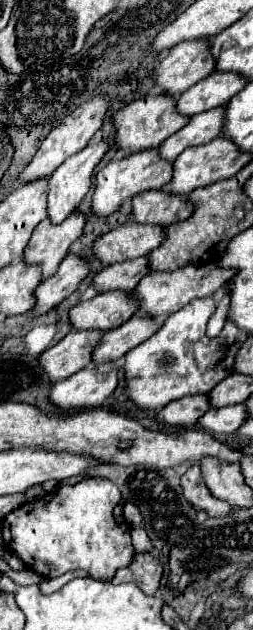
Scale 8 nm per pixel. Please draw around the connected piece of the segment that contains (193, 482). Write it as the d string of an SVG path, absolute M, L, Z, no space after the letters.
M191 465L187 473L181 477L181 487L185 491L185 499L199 511L205 511L209 517L225 517L231 507L229 503L221 503L211 495L207 485L203 483L203 475L199 465Z

